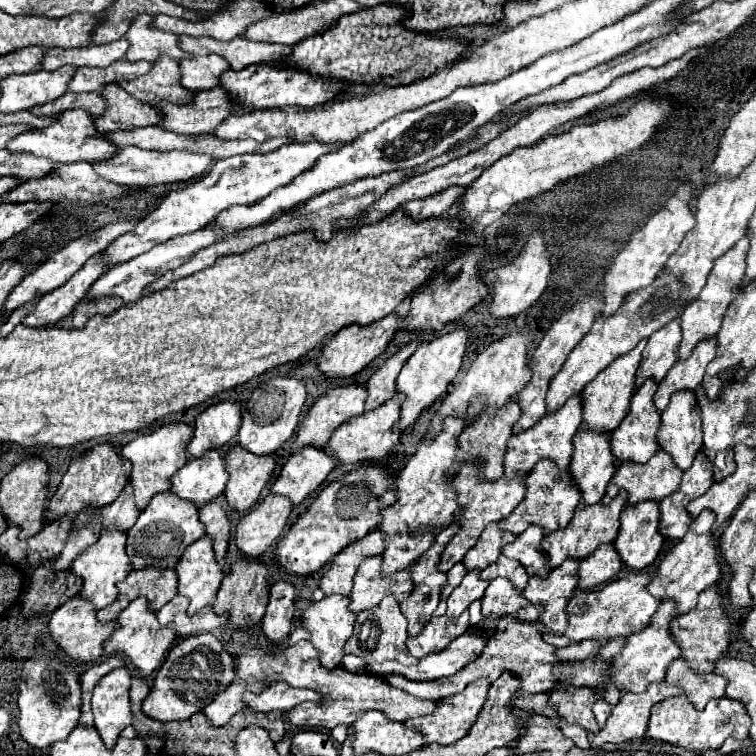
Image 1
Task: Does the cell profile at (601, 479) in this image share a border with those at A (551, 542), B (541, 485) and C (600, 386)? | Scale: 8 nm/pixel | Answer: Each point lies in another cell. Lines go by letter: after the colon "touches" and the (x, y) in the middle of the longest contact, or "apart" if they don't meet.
A: touches (591, 504)
B: touches (575, 485)
C: touches (594, 431)

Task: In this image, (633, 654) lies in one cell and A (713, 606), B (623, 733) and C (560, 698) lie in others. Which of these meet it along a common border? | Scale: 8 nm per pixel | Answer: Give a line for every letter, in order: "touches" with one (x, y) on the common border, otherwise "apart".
A: touches (673, 638)
B: touches (642, 691)
C: touches (592, 692)

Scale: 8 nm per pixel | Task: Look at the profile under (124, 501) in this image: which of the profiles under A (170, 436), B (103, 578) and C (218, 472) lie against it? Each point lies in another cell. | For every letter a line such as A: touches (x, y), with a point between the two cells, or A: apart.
A: touches (133, 496)
B: touches (113, 527)
C: apart

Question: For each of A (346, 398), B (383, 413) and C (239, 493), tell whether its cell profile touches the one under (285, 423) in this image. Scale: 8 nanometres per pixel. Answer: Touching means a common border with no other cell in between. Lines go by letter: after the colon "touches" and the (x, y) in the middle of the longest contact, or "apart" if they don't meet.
A: touches (297, 425)
B: apart
C: touches (253, 452)

